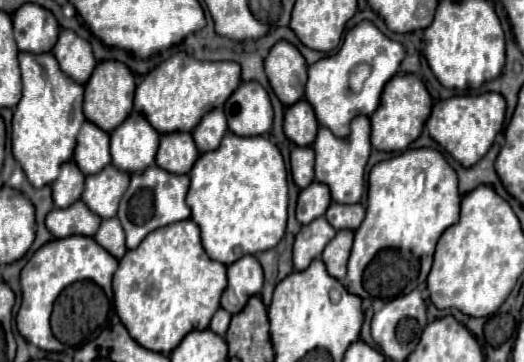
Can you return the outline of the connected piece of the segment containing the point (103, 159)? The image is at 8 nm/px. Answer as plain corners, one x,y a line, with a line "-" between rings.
85,121
77,135
73,161
79,165
79,169
83,169
83,175
99,173
99,169
111,163
109,133
99,129
95,123

